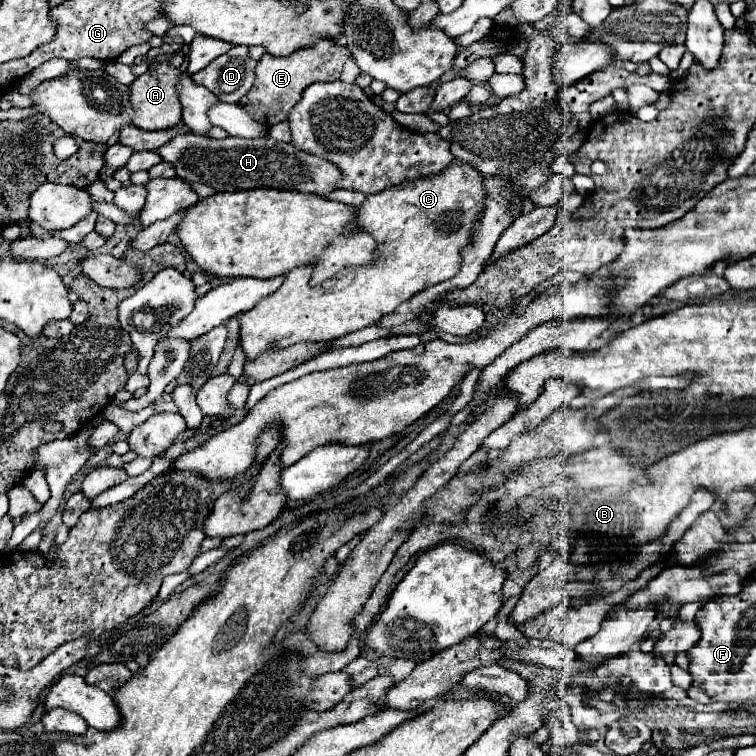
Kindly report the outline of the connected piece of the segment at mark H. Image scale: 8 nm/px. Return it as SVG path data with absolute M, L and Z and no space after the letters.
M180 134L174 136L168 144L154 150L160 158L176 168L178 178L188 182L202 182L212 186L216 192L238 192L238 190L252 190L252 188L276 188L276 190L292 190L292 192L306 192L328 196L330 192L338 190L340 170L336 164L302 152L294 148L290 142L278 142L272 138L224 138L212 140L208 136L198 134Z

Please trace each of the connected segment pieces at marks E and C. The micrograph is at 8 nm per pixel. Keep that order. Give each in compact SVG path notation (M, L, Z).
M318 40L312 48L302 48L288 56L268 56L264 54L256 66L256 82L248 94L240 100L240 106L258 122L272 126L276 122L288 120L290 108L300 100L304 88L314 82L336 82L340 80L344 62L352 58L346 44L336 44L332 40Z
M460 160L448 164L448 168L436 176L400 182L400 186L396 184L378 194L370 194L358 210L356 224L362 226L366 232L372 232L378 244L378 258L386 260L378 260L376 264L366 268L344 268L336 278L330 278L318 286L308 284L312 274L310 266L294 268L292 272L288 272L282 286L274 294L260 300L240 318L240 344L246 358L256 360L260 354L272 352L274 348L282 350L298 342L330 342L354 330L362 330L376 324L382 316L392 314L416 292L452 278L456 272L460 272L460 252L472 242L476 220L480 220L484 204L486 188L480 172L476 172L472 164L464 164Z

